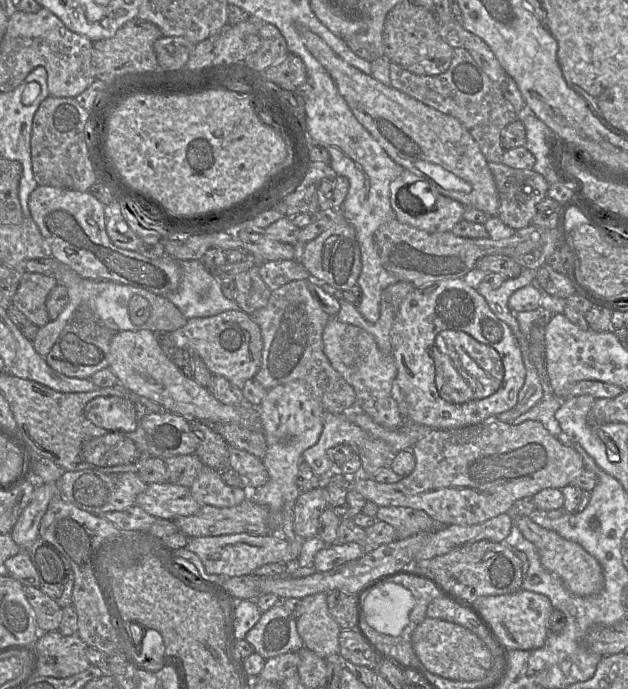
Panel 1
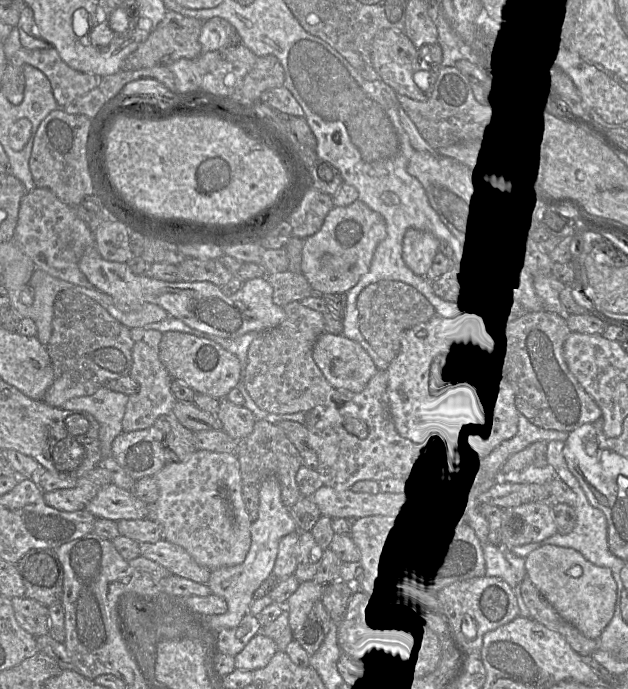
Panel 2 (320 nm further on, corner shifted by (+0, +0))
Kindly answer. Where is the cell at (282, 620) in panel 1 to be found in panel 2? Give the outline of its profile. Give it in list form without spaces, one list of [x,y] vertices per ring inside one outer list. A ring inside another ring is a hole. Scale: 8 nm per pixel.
[[[259,633],[234,657],[235,667],[249,671],[265,668],[277,652],[275,641]]]

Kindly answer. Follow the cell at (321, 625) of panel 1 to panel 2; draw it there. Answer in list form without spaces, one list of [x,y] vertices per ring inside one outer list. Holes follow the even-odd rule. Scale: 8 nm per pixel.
[[[314,581],[302,582],[298,590],[288,599],[286,610],[289,611],[289,624],[293,634],[299,631],[314,604],[324,594],[324,586]]]

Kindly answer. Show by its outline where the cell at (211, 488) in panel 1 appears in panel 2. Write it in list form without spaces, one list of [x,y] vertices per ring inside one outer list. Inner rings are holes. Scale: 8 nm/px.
[[[196,450],[185,460],[179,463],[166,463],[162,470],[154,475],[158,488],[159,498],[155,503],[156,521],[161,525],[163,530],[163,540],[181,546],[200,566],[211,571],[221,567],[231,567],[244,562],[251,547],[251,525],[252,520],[248,515],[243,501],[243,486],[240,472],[240,465],[235,454],[215,453],[205,450]]]

